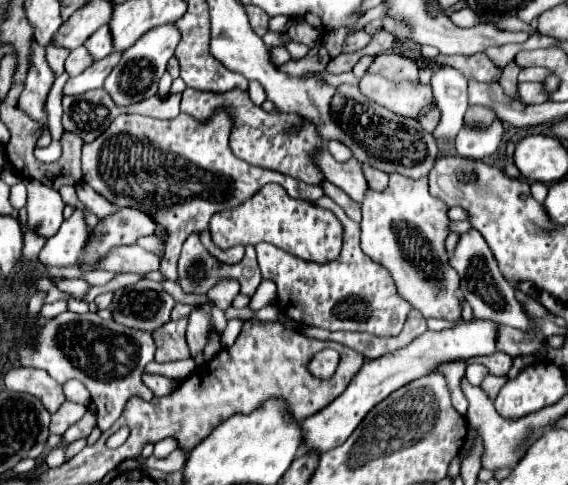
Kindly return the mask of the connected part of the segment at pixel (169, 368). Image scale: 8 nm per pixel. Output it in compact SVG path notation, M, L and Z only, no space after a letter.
M192 358L188 360L182 360L182 362L166 362L166 364L160 364L160 362L150 362L146 366L146 372L150 374L160 374L160 376L168 376L168 378L174 378L174 380L184 380L186 376L190 376L192 372L196 370L196 364Z

